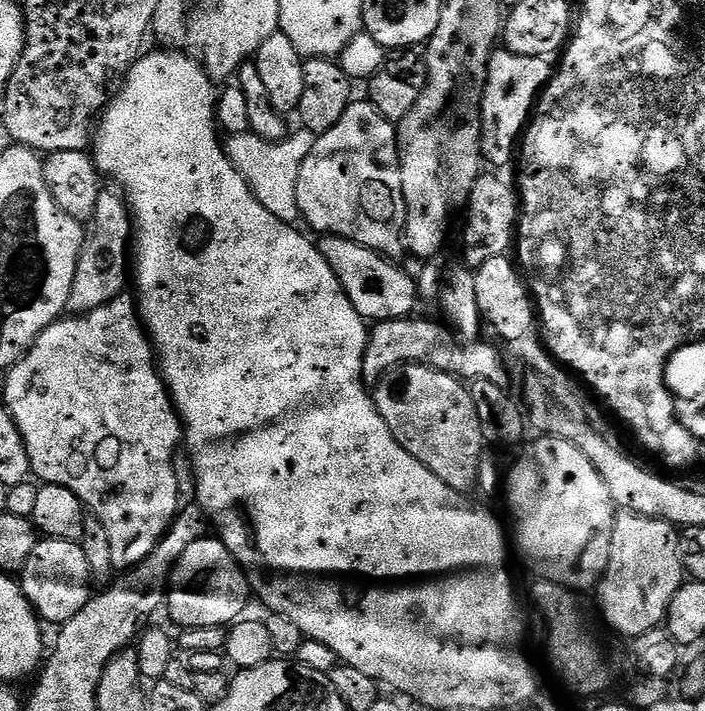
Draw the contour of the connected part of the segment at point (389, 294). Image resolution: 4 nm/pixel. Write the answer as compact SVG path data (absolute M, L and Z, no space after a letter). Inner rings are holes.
M324 234L319 237L318 247L322 258L330 262L330 270L338 282L342 282L342 290L346 290L346 298L358 310L358 314L368 322L382 320L403 320L411 317L418 305L418 284L412 280L387 256L370 250L350 238Z

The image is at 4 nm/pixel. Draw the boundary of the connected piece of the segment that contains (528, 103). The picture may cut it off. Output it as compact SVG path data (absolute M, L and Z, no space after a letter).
M507 50L493 51L492 61L488 63L488 80L484 83L484 100L480 103L480 151L487 163L489 160L492 164L508 164L514 160L518 141L533 115L534 105L553 75L553 65L548 64L551 63L545 58L526 58Z

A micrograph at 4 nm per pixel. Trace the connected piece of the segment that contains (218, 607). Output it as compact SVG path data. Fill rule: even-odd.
M205 538L190 542L190 546L186 546L186 554L178 558L166 593L166 612L172 615L174 623L180 624L181 629L223 628L237 623L245 615L248 596L250 600L248 579L244 577L244 569L239 562L219 538Z

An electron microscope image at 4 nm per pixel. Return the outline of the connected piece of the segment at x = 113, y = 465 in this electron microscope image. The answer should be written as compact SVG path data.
M122 294L106 306L98 306L98 310L90 310L79 314L68 314L55 320L39 338L34 341L32 347L25 352L11 368L7 369L4 380L3 407L18 422L18 430L22 430L22 438L26 442L26 454L30 454L30 466L32 476L37 481L46 484L66 486L66 490L74 490L78 498L84 503L85 509L91 515L102 522L106 529L106 535L110 538L110 558L118 570L131 570L137 568L145 558L154 550L154 546L160 544L160 539L168 533L168 528L177 512L182 507L182 497L178 490L178 478L176 477L176 457L182 444L182 425L180 416L172 404L172 397L168 395L168 388L160 377L158 357L154 351L154 345L147 332L138 311L138 304L131 295Z

